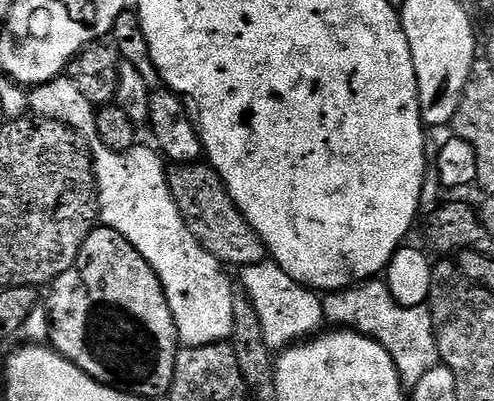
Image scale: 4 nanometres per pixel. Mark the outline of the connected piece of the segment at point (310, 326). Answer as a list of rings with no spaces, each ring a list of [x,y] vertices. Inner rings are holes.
[[[265,259],[243,266],[239,273],[240,281],[244,284],[243,292],[252,302],[254,311],[258,311],[258,323],[262,323],[262,335],[269,349],[284,351],[305,339],[316,337],[325,328],[321,298],[307,285],[299,285],[290,279],[290,275],[278,268],[275,261]]]

